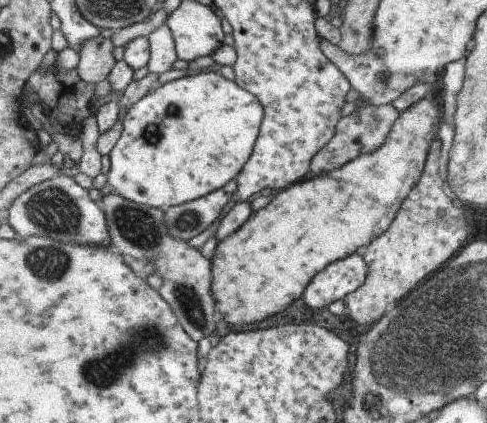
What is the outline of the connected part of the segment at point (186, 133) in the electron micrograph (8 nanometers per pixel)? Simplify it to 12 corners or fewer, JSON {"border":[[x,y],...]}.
{"border":[[220,72],[124,116],[108,184],[170,210],[222,190],[264,118]]}

